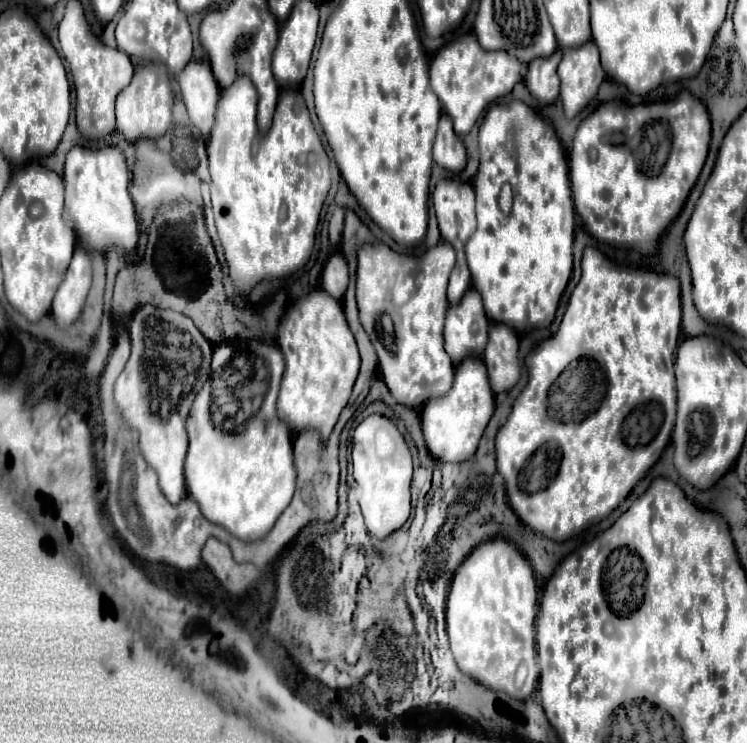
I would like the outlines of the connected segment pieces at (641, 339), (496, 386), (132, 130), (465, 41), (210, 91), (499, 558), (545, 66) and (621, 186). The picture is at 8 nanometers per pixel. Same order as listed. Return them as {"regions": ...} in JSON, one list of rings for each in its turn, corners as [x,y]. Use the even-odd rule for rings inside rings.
{"regions":[[[[587,247],[581,261],[581,281],[577,283],[559,331],[537,345],[525,359],[529,369],[529,381],[517,397],[513,411],[505,425],[497,431],[497,469],[505,479],[507,497],[517,517],[533,531],[553,541],[567,541],[575,533],[581,533],[587,523],[601,521],[613,509],[619,507],[637,481],[657,463],[663,449],[667,447],[675,423],[675,349],[681,335],[681,297],[679,281],[671,275],[645,271],[645,269],[623,269],[601,255],[599,249]],[[590,358],[599,363],[607,377],[607,392],[600,407],[579,423],[556,422],[548,416],[549,388],[569,363]],[[631,413],[637,413],[633,423],[627,421]],[[547,443],[555,443],[561,449],[559,467],[555,469],[549,485],[537,493],[525,493],[519,485],[521,467],[535,455],[535,451]]],[[[493,323],[489,329],[489,343],[485,347],[483,361],[493,393],[499,395],[513,389],[521,377],[517,333],[503,323]]],[[[143,65],[135,69],[131,85],[117,95],[117,107],[115,107],[117,131],[129,143],[135,143],[141,137],[157,139],[165,135],[165,131],[171,125],[171,107],[173,107],[173,91],[167,69],[161,65]]],[[[463,35],[437,51],[429,66],[429,81],[431,89],[441,101],[443,111],[453,119],[453,129],[461,137],[473,129],[479,115],[493,99],[511,93],[519,79],[519,71],[519,59],[513,59],[505,51],[485,51],[477,43],[475,35]]],[[[189,61],[189,65],[177,75],[177,81],[191,123],[201,131],[203,137],[209,137],[219,99],[219,87],[213,79],[209,63]]],[[[503,539],[477,545],[457,569],[447,597],[447,635],[457,667],[481,685],[525,701],[539,679],[535,613],[537,585],[529,561]]],[[[557,49],[547,59],[535,59],[533,63],[529,63],[525,85],[541,105],[549,105],[559,97],[559,77],[557,77],[559,61],[561,49]]],[[[689,91],[673,101],[647,105],[645,115],[631,109],[635,111],[635,107],[609,101],[581,121],[569,153],[571,191],[589,235],[639,249],[641,255],[655,255],[661,235],[681,213],[705,165],[711,123],[705,105]]]]}

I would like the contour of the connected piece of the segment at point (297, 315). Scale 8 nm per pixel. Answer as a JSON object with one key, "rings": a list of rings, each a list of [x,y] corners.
{"rings":[[[323,289],[311,291],[283,315],[277,345],[285,357],[277,415],[281,415],[281,421],[295,435],[305,429],[317,431],[321,435],[321,443],[325,445],[351,397],[359,373],[357,343],[349,331],[341,303],[329,297]]]}

